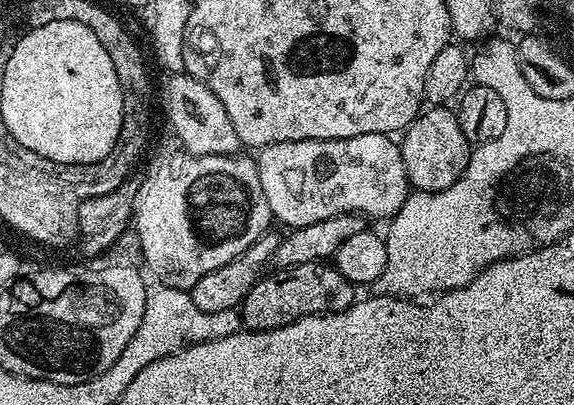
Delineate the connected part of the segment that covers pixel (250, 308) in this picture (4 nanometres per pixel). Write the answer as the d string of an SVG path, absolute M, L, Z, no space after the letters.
M305 262L288 268L275 268L260 276L258 282L245 294L241 305L241 324L244 329L252 332L267 332L270 328L280 328L294 320L300 320L303 315L321 316L325 312L340 312L357 299L357 288L335 269L331 262Z

